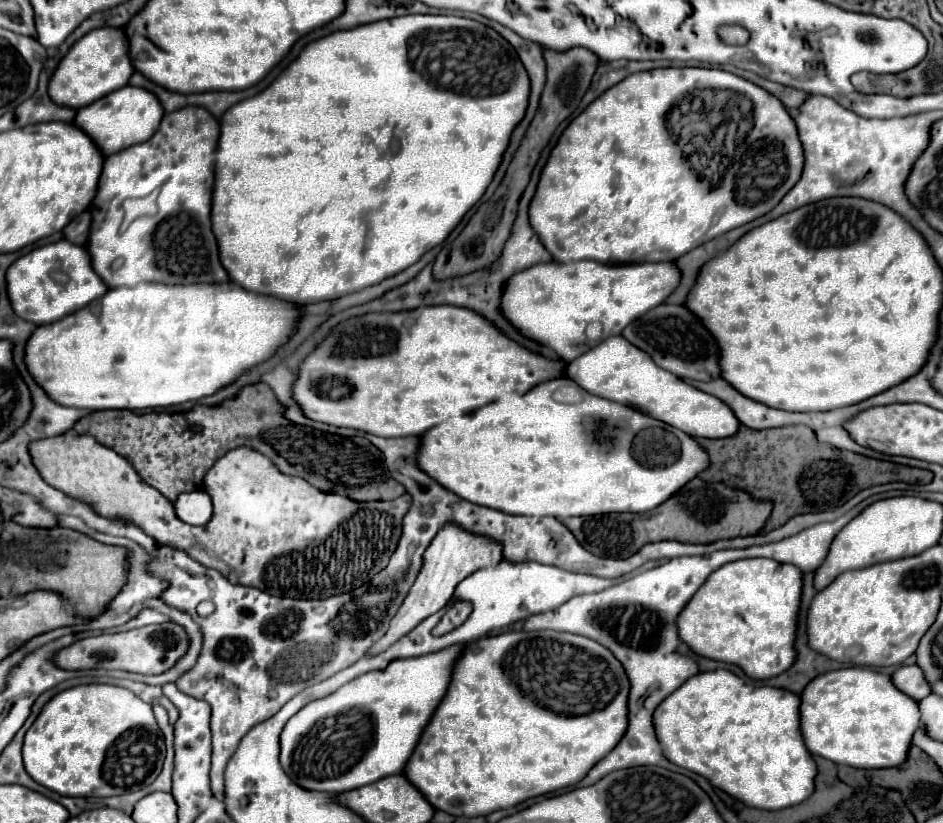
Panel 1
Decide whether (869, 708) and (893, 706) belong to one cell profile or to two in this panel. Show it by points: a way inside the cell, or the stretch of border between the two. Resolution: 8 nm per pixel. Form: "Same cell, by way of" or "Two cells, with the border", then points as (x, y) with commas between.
Same cell, by way of (869, 696)

